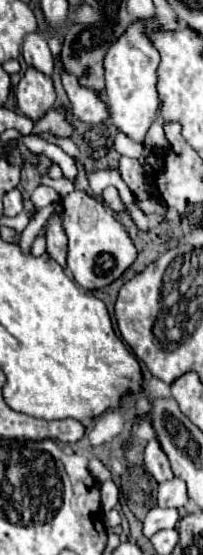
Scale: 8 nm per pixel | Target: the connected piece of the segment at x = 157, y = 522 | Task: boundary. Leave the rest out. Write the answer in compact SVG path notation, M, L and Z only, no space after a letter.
M152 508L152 510L146 514L144 526L142 526L142 534L150 538L150 536L156 534L158 530L176 528L178 518L180 518L180 516L178 516L178 510L174 510L174 508Z

